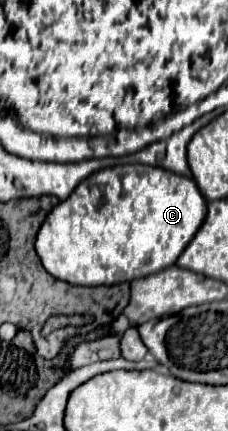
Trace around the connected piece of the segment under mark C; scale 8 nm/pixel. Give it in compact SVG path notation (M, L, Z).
M146 164L104 168L60 202L36 236L44 268L68 284L114 286L174 266L206 218L206 198L192 178Z

